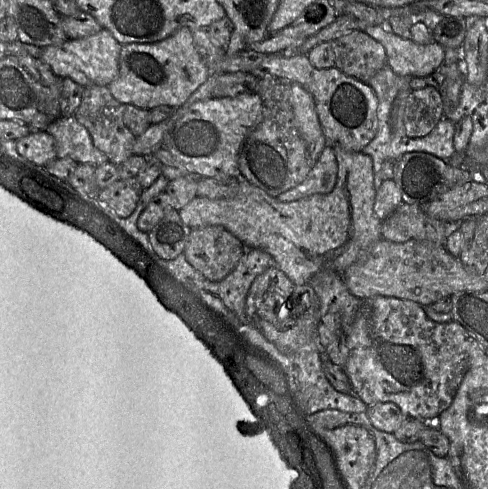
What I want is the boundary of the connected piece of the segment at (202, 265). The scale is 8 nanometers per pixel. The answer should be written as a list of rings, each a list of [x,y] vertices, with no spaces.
[[[212,225],[191,230],[184,255],[210,281],[221,281],[238,264],[247,247],[230,231]]]

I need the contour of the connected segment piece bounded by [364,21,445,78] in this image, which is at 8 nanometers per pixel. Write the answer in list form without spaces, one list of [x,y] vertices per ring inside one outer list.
[[[386,21],[383,26],[366,26],[364,32],[383,44],[387,65],[397,76],[428,77],[444,66],[444,48],[438,43],[420,45],[395,35]]]

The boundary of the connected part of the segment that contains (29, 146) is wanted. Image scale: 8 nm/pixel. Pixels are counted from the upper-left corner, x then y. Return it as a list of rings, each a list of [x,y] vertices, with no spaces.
[[[47,131],[28,134],[17,140],[16,148],[21,156],[41,166],[57,158],[55,140]]]

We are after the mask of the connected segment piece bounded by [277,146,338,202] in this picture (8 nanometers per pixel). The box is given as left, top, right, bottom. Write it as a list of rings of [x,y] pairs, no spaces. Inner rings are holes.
[[[326,146],[306,179],[296,187],[280,194],[280,202],[290,202],[314,194],[327,194],[335,186],[338,165],[333,148]]]

